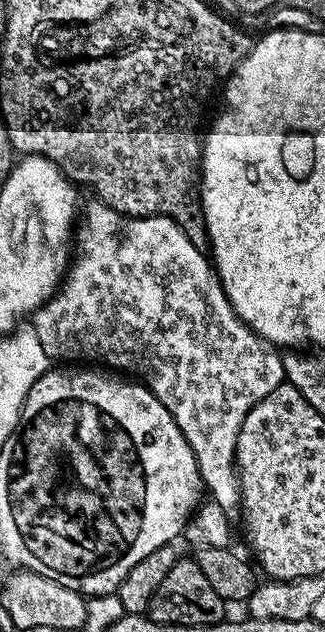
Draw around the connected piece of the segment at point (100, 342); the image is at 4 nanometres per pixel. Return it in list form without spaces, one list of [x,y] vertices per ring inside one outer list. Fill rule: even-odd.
[[[91,200],[91,203],[84,210],[82,207],[81,221],[77,226],[77,253],[74,255],[59,289],[52,294],[51,299],[40,310],[35,311],[33,329],[35,335],[41,340],[41,344],[47,347],[48,351],[55,352],[55,350],[63,349],[67,354],[88,358],[91,361],[88,363],[98,364],[100,367],[110,368],[112,371],[122,372],[127,376],[134,376],[142,385],[151,390],[153,396],[157,396],[157,400],[161,400],[161,404],[165,404],[165,408],[169,412],[169,416],[173,416],[177,428],[181,428],[181,432],[199,465],[199,475],[203,478],[203,485],[209,494],[211,490],[210,497],[228,512],[234,511],[234,506],[236,509],[240,505],[239,479],[235,465],[237,436],[241,432],[241,424],[247,413],[258,402],[265,400],[265,396],[269,396],[269,392],[273,392],[273,388],[277,388],[285,381],[283,360],[278,349],[268,348],[263,339],[258,334],[254,334],[235,315],[235,309],[224,296],[223,285],[219,282],[219,276],[215,273],[208,255],[200,247],[195,246],[193,240],[189,240],[189,236],[185,236],[185,232],[173,219],[165,216],[131,218],[127,214],[109,208],[98,200]]]

